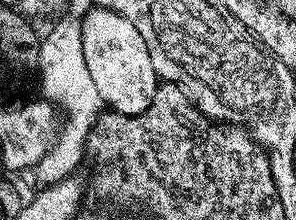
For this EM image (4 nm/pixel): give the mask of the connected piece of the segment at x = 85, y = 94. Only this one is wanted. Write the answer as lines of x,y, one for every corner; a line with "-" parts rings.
62,19
51,29
46,39
44,37
41,40
36,77
38,86
42,89
41,96
47,102
53,103
61,112
63,110
68,114
64,138
57,138
34,168
39,184
46,186
66,179
78,169
76,167
81,159
82,162
84,159
87,135
105,106
84,60
81,20

